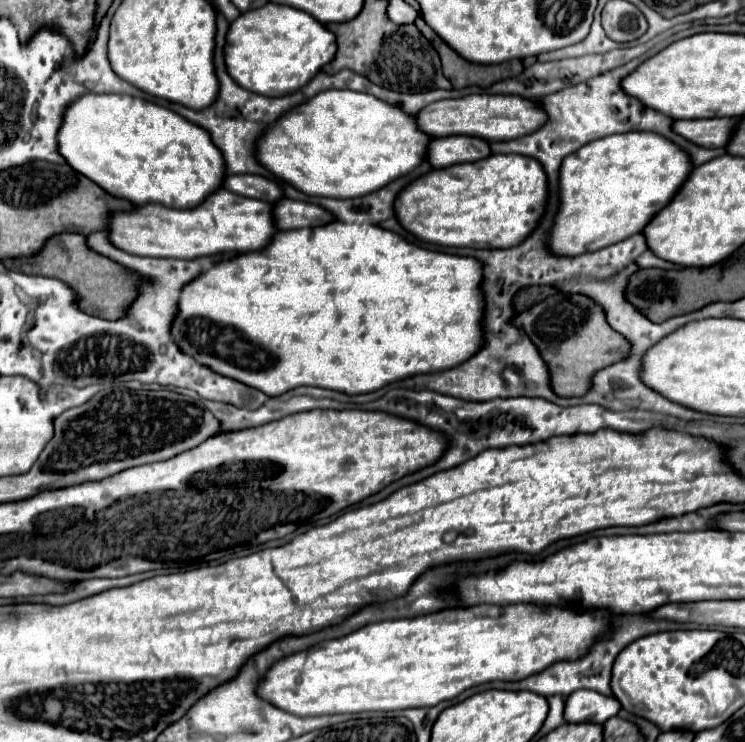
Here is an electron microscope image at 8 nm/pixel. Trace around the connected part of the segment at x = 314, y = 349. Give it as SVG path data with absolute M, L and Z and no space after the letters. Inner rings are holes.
M332 222L320 228L298 228L298 230L282 230L276 240L272 240L272 248L264 248L264 252L248 252L248 256L234 256L230 260L218 262L206 268L192 284L184 284L184 292L180 294L178 312L172 322L172 338L176 346L204 364L212 368L212 372L248 384L268 396L280 396L298 386L318 386L330 388L344 394L366 394L384 388L390 382L404 380L416 374L440 372L462 364L474 352L478 352L482 344L482 306L484 300L480 298L480 262L466 256L452 256L444 252L432 252L420 248L416 244L406 242L402 236L384 230L372 224L346 224L346 222Z

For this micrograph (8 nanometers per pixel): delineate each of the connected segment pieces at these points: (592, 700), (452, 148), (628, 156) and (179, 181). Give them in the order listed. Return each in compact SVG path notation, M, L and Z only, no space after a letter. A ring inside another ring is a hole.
M580 690L566 698L564 718L566 722L596 722L604 724L608 718L620 712L620 702L614 696L600 696L600 692Z
M446 136L440 140L432 140L432 148L428 148L428 162L432 168L446 168L462 162L476 162L488 158L490 144L480 138L470 136Z
M628 132L612 134L594 142L588 142L578 152L564 158L558 178L558 212L554 216L554 226L550 230L548 248L560 252L560 256L580 256L580 252L596 252L608 244L626 240L628 236L642 232L668 200L680 190L684 180L692 170L690 158L676 144L660 138L654 132Z
M88 92L88 96L80 96L80 100L68 104L64 124L58 130L58 148L60 156L76 172L96 182L108 194L126 198L132 204L160 202L168 208L194 208L212 194L212 190L220 188L224 180L224 158L204 128L196 128L196 124L164 106L128 94Z

